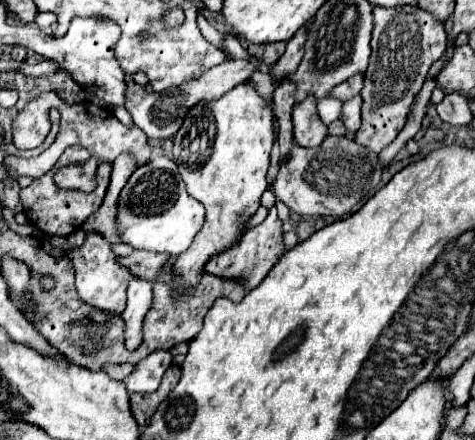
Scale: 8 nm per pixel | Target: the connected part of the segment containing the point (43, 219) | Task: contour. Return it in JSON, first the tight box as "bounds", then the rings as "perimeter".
{"bounds":[20,146,112,236],"perimeter":[[[72,146],[72,148],[66,148],[64,154],[60,156],[60,159],[56,163],[56,166],[46,172],[44,176],[40,178],[34,178],[34,182],[28,186],[28,188],[22,188],[20,190],[20,202],[24,206],[24,214],[28,216],[28,220],[32,222],[32,226],[36,226],[38,230],[42,230],[44,234],[58,234],[58,236],[68,236],[70,232],[76,232],[80,230],[80,224],[84,224],[84,220],[88,216],[92,216],[100,204],[102,204],[102,198],[106,194],[106,188],[108,188],[108,180],[110,180],[110,170],[112,166],[110,164],[100,164],[98,166],[98,172],[96,172],[96,190],[94,192],[82,192],[82,190],[62,190],[56,186],[54,182],[54,174],[64,168],[72,161],[86,162],[88,160],[88,152],[82,148],[82,146]]]}

